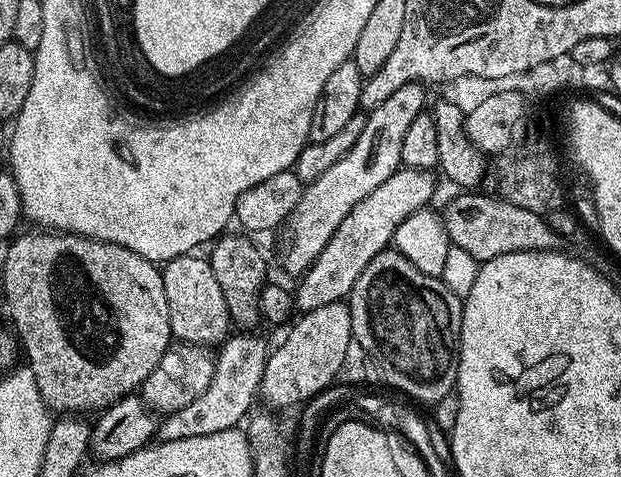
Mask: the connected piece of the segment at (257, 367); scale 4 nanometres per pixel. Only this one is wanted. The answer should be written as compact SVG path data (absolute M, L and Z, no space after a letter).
M246 330L238 335L242 336L227 336L217 349L214 377L208 390L204 390L200 398L192 398L184 410L167 412L161 417L156 433L158 440L176 442L180 438L205 438L208 434L220 434L220 430L238 428L251 415L250 407L260 396L268 347L260 337L254 336L258 334L253 331Z

